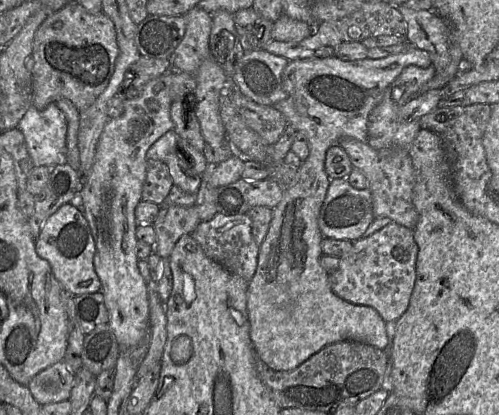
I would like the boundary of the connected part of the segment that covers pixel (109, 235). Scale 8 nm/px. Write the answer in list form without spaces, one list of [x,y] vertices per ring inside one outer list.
[[[169,70],[149,81],[142,93],[123,101],[123,113],[109,119],[99,139],[91,170],[84,176],[81,192],[87,219],[96,243],[94,268],[101,281],[101,292],[109,312],[119,354],[132,351],[150,333],[150,286],[138,268],[136,254],[135,209],[142,200],[142,187],[146,178],[146,154],[152,144],[166,132],[173,130],[170,110],[177,99],[192,94],[196,87],[196,74]]]

